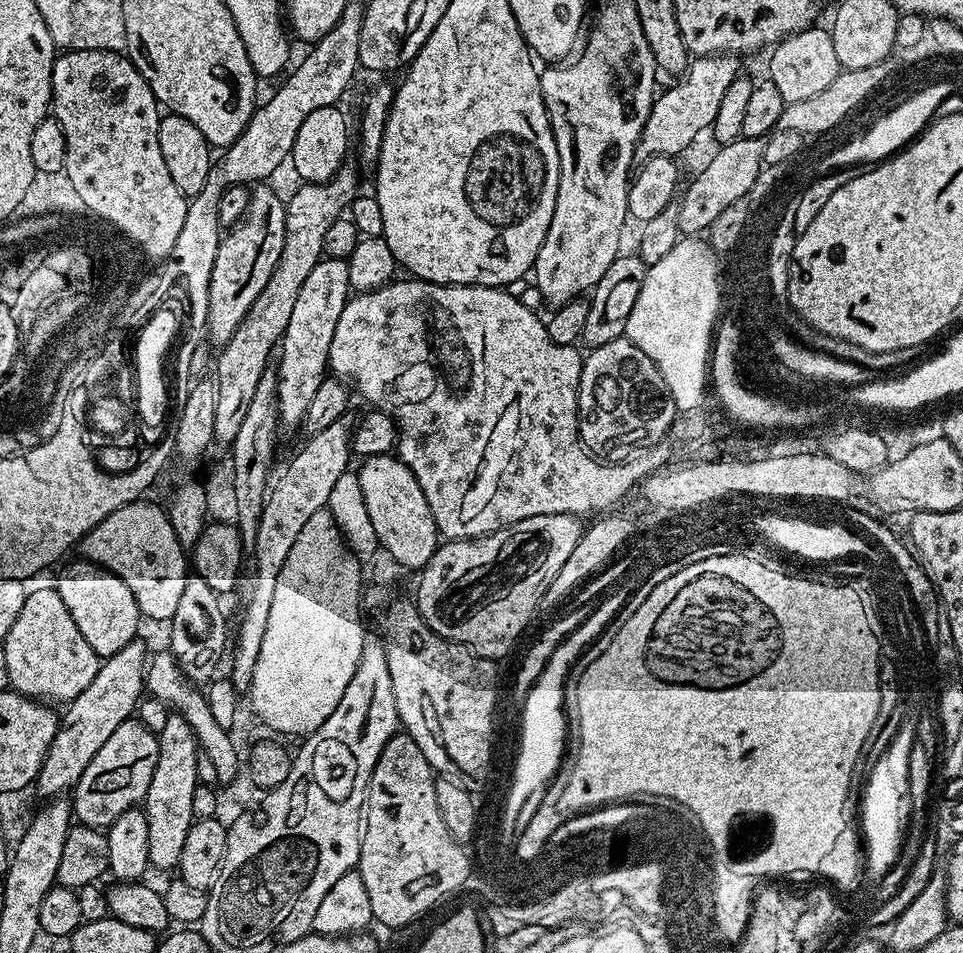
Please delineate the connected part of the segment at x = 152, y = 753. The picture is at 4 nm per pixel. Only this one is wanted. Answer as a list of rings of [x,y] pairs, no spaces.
[[[130,718],[110,734],[110,739],[94,754],[90,766],[74,789],[74,816],[81,825],[107,829],[127,808],[135,808],[148,793],[154,766],[158,766],[160,737],[137,718]]]

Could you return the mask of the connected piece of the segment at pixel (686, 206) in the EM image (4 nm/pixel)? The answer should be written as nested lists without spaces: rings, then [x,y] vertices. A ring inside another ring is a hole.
[[[744,136],[729,144],[719,145],[715,149],[717,152],[713,154],[712,161],[693,178],[688,189],[687,186],[683,189],[682,199],[678,204],[681,233],[707,233],[722,210],[733,205],[738,198],[749,195],[755,186],[755,179],[765,166],[764,143],[759,136]]]

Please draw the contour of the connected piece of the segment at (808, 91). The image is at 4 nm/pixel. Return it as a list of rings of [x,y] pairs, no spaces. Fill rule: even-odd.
[[[813,26],[798,32],[788,39],[780,41],[771,49],[772,57],[768,60],[768,72],[771,82],[778,86],[778,94],[782,94],[785,104],[802,102],[806,98],[826,90],[830,82],[842,71],[838,62],[838,54],[834,54],[832,33],[827,27]]]

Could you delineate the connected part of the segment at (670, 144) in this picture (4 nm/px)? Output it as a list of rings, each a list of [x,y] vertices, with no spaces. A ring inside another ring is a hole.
[[[736,54],[695,57],[683,73],[684,81],[666,89],[664,93],[661,91],[655,97],[652,112],[644,123],[644,130],[636,147],[635,159],[643,162],[655,156],[679,157],[679,152],[686,151],[703,128],[704,131],[711,129],[718,114],[718,106],[722,106],[722,97],[741,75],[740,60],[741,57]]]

